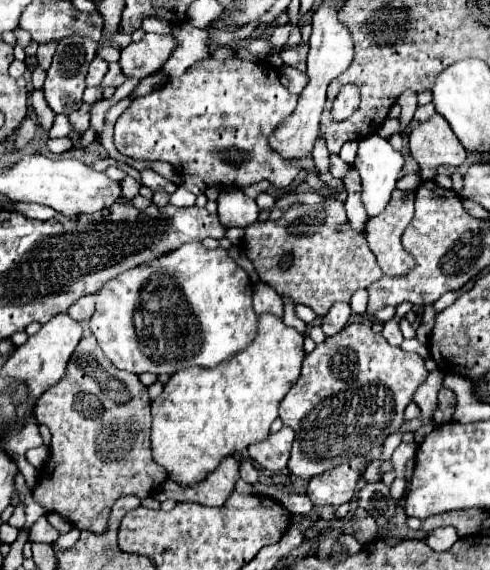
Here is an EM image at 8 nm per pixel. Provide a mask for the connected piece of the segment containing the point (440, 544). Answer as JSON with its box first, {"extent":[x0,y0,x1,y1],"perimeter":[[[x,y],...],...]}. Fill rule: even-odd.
{"extent":[426,526,458,552],"perimeter":[[[446,526],[446,528],[438,528],[434,534],[428,534],[426,536],[426,544],[436,550],[436,552],[444,552],[448,548],[452,548],[452,544],[458,540],[458,534],[454,532],[452,526]]]}

